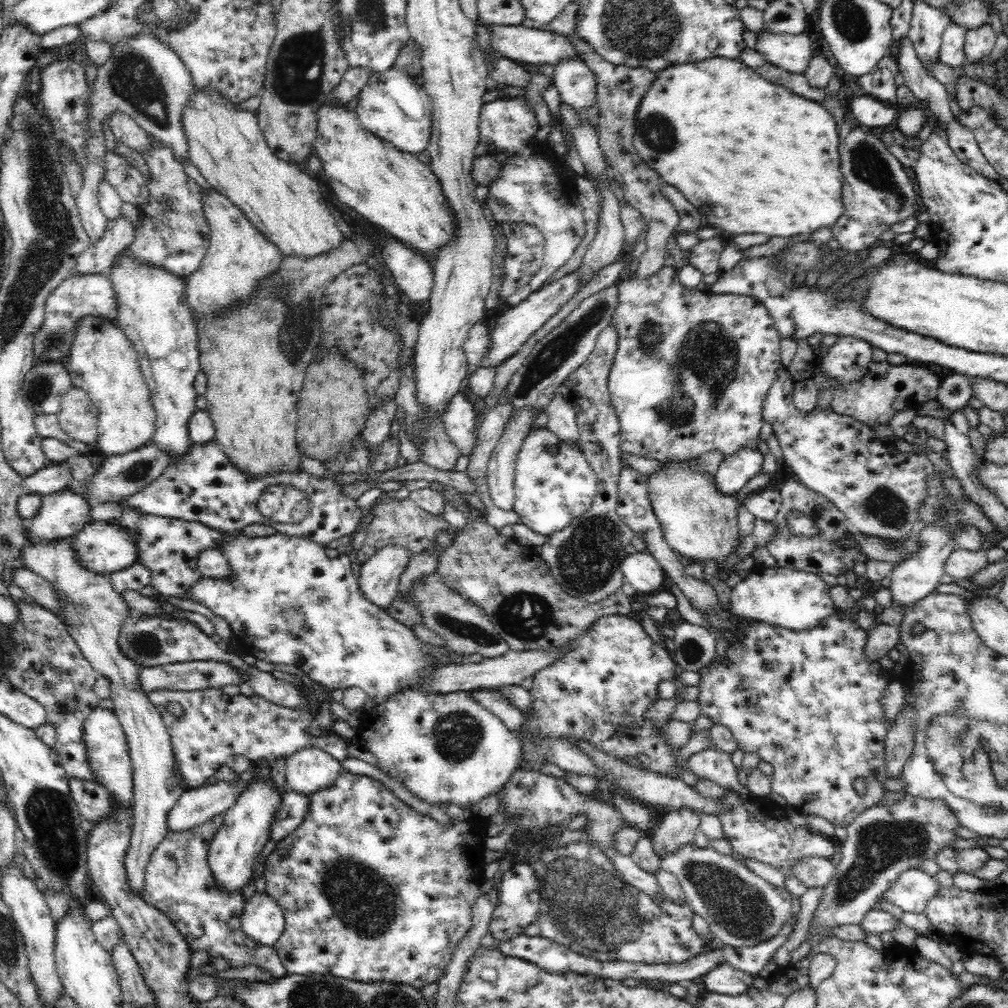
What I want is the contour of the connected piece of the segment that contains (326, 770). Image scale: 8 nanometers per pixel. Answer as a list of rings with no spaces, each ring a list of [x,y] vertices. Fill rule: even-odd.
[[[306,746],[286,757],[286,785],[293,792],[310,796],[333,786],[342,770],[328,751]]]

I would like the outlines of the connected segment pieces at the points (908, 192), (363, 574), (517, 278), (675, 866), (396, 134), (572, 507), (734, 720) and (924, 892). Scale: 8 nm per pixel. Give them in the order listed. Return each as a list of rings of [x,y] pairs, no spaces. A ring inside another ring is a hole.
[[[852,129],[847,135],[843,146],[839,148],[840,172],[843,175],[841,188],[842,205],[844,210],[832,224],[832,234],[841,244],[841,250],[846,253],[858,253],[864,248],[869,248],[884,230],[888,230],[891,224],[896,224],[908,216],[914,217],[916,210],[923,210],[923,206],[916,201],[914,184],[908,177],[909,172],[903,168],[902,163],[886,149],[886,145],[875,135],[865,134],[860,129]]]
[[[385,546],[367,562],[361,564],[358,577],[358,589],[372,605],[388,610],[396,598],[398,580],[411,558],[404,547]]]
[[[508,221],[500,225],[507,239],[507,253],[503,263],[505,278],[500,288],[500,299],[504,301],[516,290],[526,287],[532,275],[540,270],[545,240],[531,224]]]
[[[688,844],[660,861],[661,868],[679,880],[690,908],[704,918],[724,946],[756,946],[774,938],[790,919],[793,898],[786,889],[766,882],[740,860],[719,854],[712,847]]]
[[[393,66],[373,73],[358,95],[355,107],[360,124],[378,138],[391,142],[400,151],[418,154],[428,148],[432,132],[432,100],[414,78]]]
[[[532,426],[523,439],[524,442],[516,454],[514,466],[515,503],[513,510],[520,516],[519,522],[532,528],[536,534],[548,537],[556,530],[562,530],[568,526],[573,518],[584,514],[584,511],[590,508],[597,493],[597,476],[584,456],[579,443],[571,442],[571,440],[560,440],[548,429],[548,426],[544,428]],[[550,446],[558,446],[559,454],[557,456],[551,456],[548,453]]]
[[[631,466],[621,469],[618,483],[619,505],[617,506],[617,513],[635,534],[642,536],[646,542],[647,551],[654,556],[654,559],[660,564],[660,567],[664,569],[666,578],[670,578],[672,584],[675,584],[676,588],[678,588],[677,590],[680,590],[688,599],[692,608],[700,612],[703,619],[718,630],[717,636],[724,636],[726,632],[730,634],[730,636],[725,636],[724,638],[726,642],[728,642],[725,654],[720,659],[712,658],[706,666],[703,666],[702,669],[697,671],[700,676],[700,680],[696,686],[698,687],[699,693],[697,699],[694,701],[696,701],[699,706],[698,716],[702,714],[708,717],[714,725],[726,727],[728,732],[732,733],[734,741],[736,741],[736,749],[742,751],[744,756],[755,754],[758,757],[758,761],[760,759],[760,761],[771,764],[774,769],[773,774],[770,776],[771,792],[780,795],[786,801],[787,805],[796,807],[806,817],[809,815],[820,816],[820,818],[824,818],[824,820],[828,821],[835,828],[844,828],[847,830],[848,826],[856,820],[856,817],[859,817],[860,814],[864,813],[866,810],[879,806],[878,804],[883,800],[887,792],[889,792],[884,787],[885,781],[890,778],[885,752],[887,732],[892,726],[893,721],[886,717],[881,700],[884,697],[888,685],[896,681],[896,678],[899,679],[900,677],[895,676],[890,669],[884,669],[882,665],[878,663],[878,660],[867,658],[867,638],[869,631],[868,629],[862,629],[856,624],[856,621],[849,618],[849,616],[847,616],[847,610],[835,607],[832,616],[820,618],[820,622],[818,622],[816,626],[808,628],[808,630],[805,628],[804,630],[790,630],[783,626],[772,626],[767,622],[745,620],[740,616],[731,616],[731,614],[729,614],[728,605],[720,603],[718,595],[716,595],[716,591],[710,582],[689,577],[684,573],[685,567],[682,565],[682,562],[678,559],[674,550],[672,550],[664,540],[661,524],[650,502],[651,498],[648,492],[647,478],[648,475],[640,474]],[[856,778],[865,778],[869,780],[869,783],[866,784],[866,794],[864,794],[864,796],[858,796],[856,790],[854,790],[854,781]]]
[[[910,869],[897,878],[883,899],[904,912],[920,914],[925,913],[928,902],[936,898],[939,888],[936,879],[924,869]]]

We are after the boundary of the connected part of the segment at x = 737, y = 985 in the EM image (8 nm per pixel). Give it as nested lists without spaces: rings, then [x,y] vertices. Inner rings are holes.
[[[718,962],[712,970],[704,974],[702,985],[706,992],[723,994],[726,996],[742,996],[752,987],[755,976],[746,974],[730,966],[728,962]]]

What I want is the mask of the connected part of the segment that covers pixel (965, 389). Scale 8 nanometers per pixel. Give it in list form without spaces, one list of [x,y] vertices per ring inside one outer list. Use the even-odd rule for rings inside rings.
[[[946,374],[941,377],[939,391],[935,398],[940,408],[945,411],[956,411],[956,408],[966,407],[972,398],[972,387],[966,375]]]

